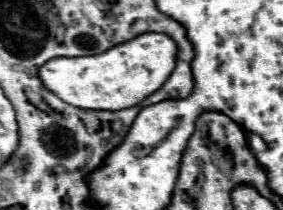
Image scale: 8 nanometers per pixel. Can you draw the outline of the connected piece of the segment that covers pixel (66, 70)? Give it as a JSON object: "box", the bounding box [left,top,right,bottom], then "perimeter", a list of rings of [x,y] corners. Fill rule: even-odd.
{"box":[39,34,177,110],"perimeter":[[[141,34],[103,54],[83,58],[53,58],[39,70],[39,78],[61,100],[85,110],[123,110],[141,104],[161,88],[175,68],[177,46],[165,34]]]}

